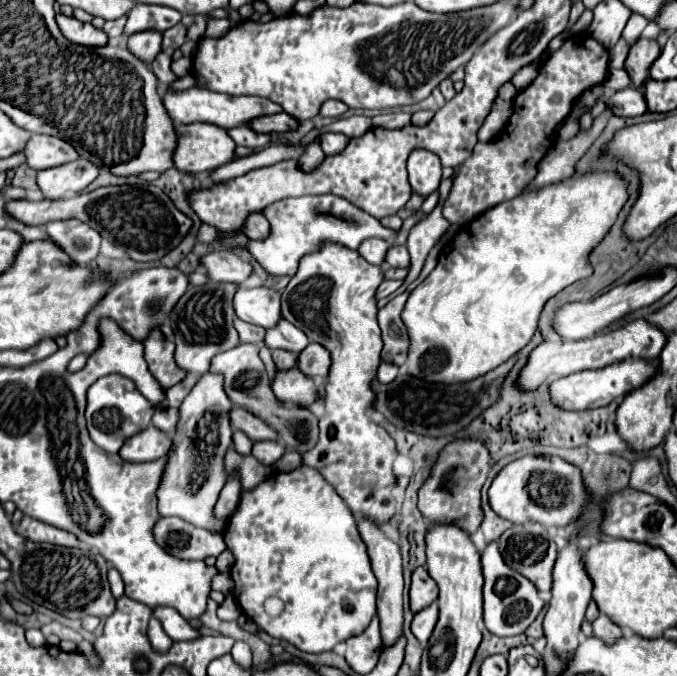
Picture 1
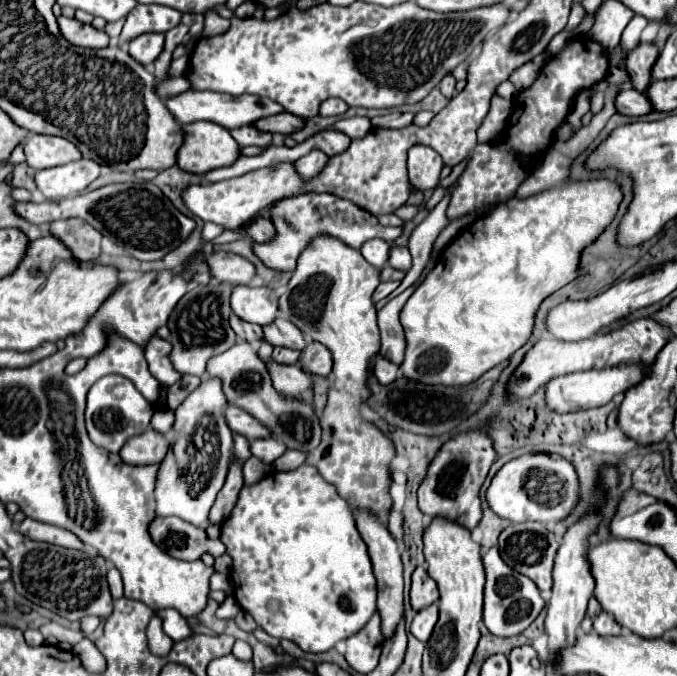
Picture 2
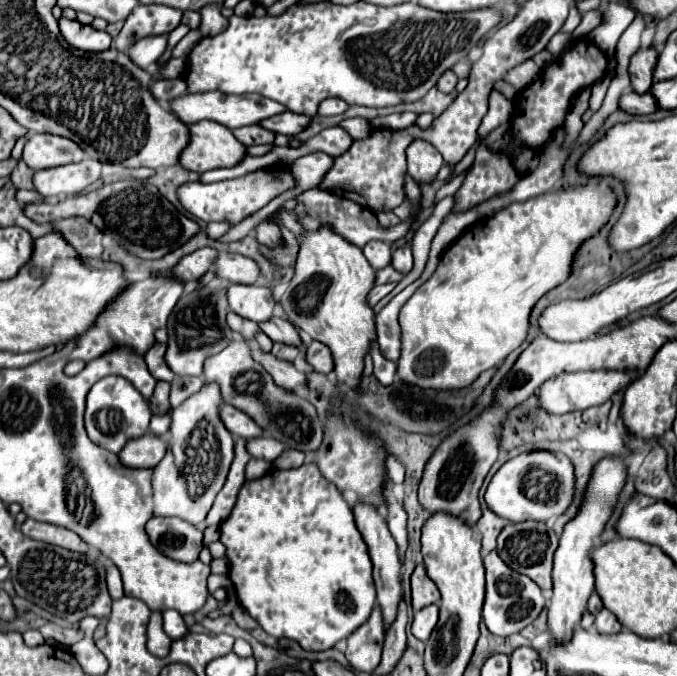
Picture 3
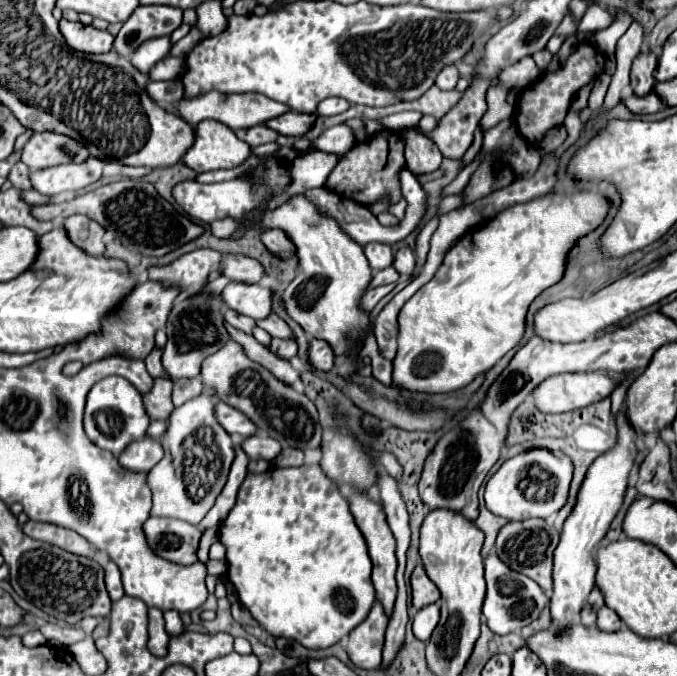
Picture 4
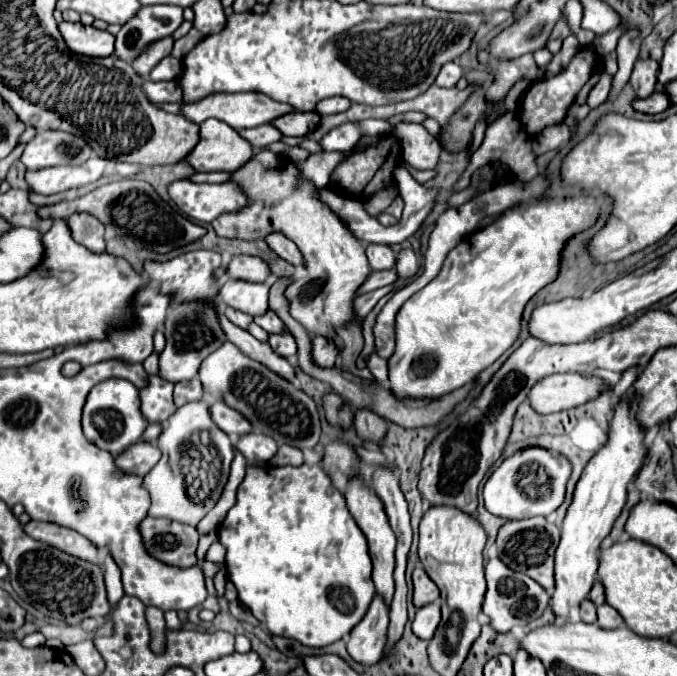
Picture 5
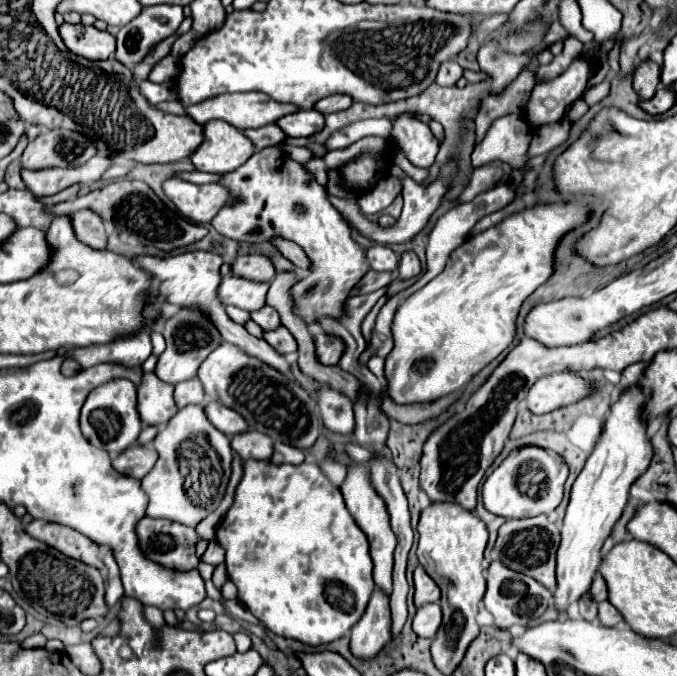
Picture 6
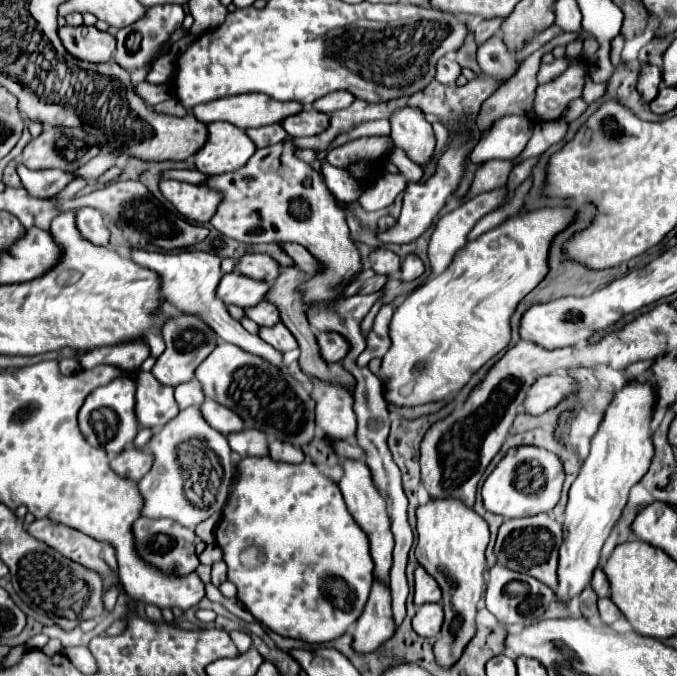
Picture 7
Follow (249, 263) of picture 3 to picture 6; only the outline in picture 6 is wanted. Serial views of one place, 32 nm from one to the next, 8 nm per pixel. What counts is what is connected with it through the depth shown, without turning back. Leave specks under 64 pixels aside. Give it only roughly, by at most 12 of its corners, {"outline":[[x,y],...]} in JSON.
{"outline":[[244,254],[232,274],[270,282],[276,268],[268,256]]}

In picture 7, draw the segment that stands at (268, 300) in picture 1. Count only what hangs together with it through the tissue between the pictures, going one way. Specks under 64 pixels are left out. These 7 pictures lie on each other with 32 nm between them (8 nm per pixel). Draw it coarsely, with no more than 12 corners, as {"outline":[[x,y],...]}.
{"outline":[[222,276],[216,296],[240,308],[258,304],[268,284],[240,276]]}

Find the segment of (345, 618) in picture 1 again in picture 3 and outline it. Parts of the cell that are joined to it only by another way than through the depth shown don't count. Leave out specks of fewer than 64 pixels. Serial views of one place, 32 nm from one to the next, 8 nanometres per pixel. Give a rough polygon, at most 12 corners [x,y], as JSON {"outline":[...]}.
{"outline":[[316,464],[246,480],[220,526],[240,606],[328,650],[376,604]]}

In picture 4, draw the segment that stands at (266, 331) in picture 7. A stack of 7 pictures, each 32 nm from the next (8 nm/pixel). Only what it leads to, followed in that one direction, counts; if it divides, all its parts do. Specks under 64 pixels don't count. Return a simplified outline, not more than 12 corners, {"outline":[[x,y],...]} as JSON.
{"outline":[[272,338],[270,350],[290,360],[298,352],[292,338]]}

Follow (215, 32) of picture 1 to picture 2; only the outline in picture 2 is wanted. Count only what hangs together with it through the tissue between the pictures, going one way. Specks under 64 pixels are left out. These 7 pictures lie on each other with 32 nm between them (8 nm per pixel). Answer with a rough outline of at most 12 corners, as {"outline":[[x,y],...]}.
{"outline":[[214,8],[204,12],[202,36],[218,36],[228,30],[230,20]]}

